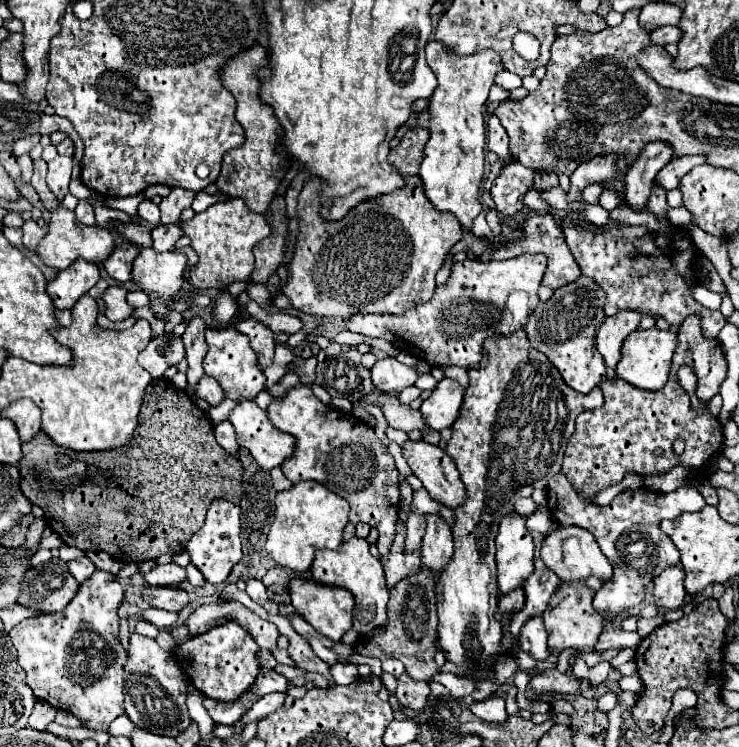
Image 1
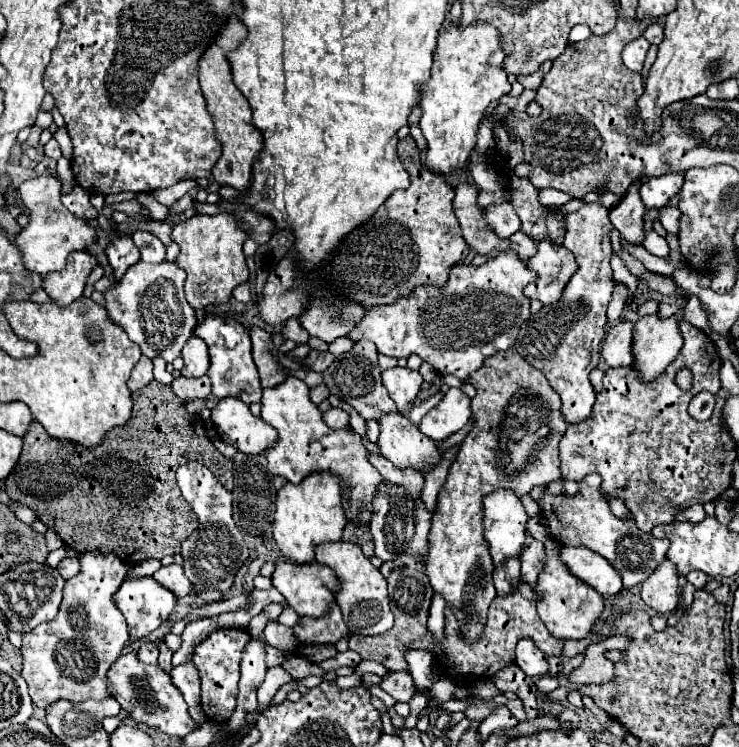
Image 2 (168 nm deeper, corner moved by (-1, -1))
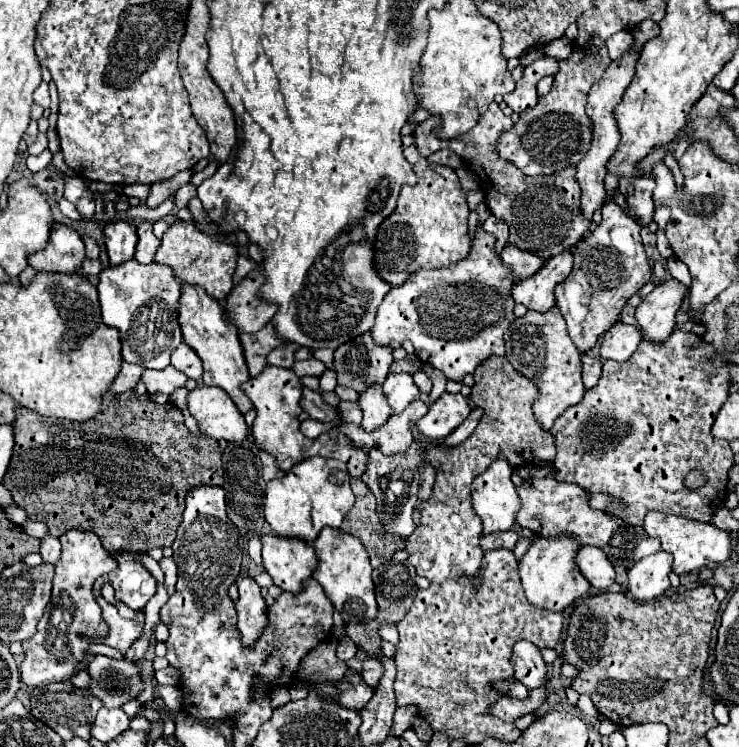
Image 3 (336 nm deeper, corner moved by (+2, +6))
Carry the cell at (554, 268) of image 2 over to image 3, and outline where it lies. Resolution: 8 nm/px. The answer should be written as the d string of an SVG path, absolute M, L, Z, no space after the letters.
M568 250L548 258L536 274L528 278L520 278L512 286L512 296L516 304L524 304L530 310L538 310L538 312L548 312L556 304L554 288L562 284L564 278L568 278L572 264L574 264L574 256Z

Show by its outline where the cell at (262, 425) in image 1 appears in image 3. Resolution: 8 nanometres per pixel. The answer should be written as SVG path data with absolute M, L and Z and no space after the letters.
M198 386L196 390L190 392L188 396L188 408L190 408L190 414L198 420L198 426L200 430L214 438L214 440L232 440L232 442L242 442L248 438L250 434L250 428L248 424L244 422L244 416L242 412L236 408L236 404L232 402L232 398L228 398L228 394L220 388L208 388L208 386Z

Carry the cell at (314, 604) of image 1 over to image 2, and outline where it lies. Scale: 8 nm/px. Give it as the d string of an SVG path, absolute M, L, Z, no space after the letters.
M281 557L275 561L275 571L271 575L271 581L273 581L273 587L279 589L279 593L285 597L287 605L293 607L299 615L321 617L323 613L327 613L329 603L335 601L335 589L337 589L335 573L317 561L299 565L299 563L291 563L285 557Z

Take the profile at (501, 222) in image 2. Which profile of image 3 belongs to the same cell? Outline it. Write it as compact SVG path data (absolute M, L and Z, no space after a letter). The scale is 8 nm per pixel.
M488 218L484 222L484 230L496 238L496 252L500 254L502 248L508 244L508 224L500 218Z

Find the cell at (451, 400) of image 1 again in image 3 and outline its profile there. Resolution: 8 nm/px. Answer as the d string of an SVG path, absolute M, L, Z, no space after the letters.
M444 392L428 408L426 416L416 422L416 426L426 438L430 438L430 442L440 442L454 428L458 428L468 414L470 414L470 406L462 394Z

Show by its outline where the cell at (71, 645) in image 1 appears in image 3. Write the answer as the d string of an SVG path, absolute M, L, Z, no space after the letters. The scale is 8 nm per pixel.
M68 530L60 538L62 556L56 562L56 576L52 588L52 600L44 618L38 622L38 630L30 640L24 640L24 660L20 664L22 682L30 688L52 684L52 682L72 682L74 674L86 666L88 646L108 636L108 624L102 620L102 608L96 604L94 582L96 578L110 574L118 568L116 558L100 544L98 536L82 530Z

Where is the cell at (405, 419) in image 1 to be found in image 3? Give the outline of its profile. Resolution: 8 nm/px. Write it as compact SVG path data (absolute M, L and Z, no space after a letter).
M370 332L356 336L334 352L334 372L338 384L362 394L368 386L382 384L394 358L390 346L376 346Z

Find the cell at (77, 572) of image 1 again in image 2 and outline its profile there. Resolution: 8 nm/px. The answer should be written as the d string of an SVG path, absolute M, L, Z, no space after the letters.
M65 557L59 565L57 565L57 571L61 573L63 579L69 579L73 575L79 573L79 561L75 557Z

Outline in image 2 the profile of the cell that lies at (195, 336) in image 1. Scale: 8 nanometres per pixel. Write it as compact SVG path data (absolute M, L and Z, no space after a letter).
M191 337L187 341L187 345L181 351L183 357L183 369L181 375L183 377L203 377L209 369L209 353L207 353L207 345L199 339L199 337Z

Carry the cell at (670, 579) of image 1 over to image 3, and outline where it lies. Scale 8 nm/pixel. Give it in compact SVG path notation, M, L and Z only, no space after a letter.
M660 550L648 558L638 560L630 570L628 570L628 590L630 594L640 600L656 600L666 594L670 588L670 578L668 574L672 572L672 554Z

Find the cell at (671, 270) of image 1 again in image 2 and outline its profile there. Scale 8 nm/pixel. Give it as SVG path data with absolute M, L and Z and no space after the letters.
M615 285L613 299L611 299L611 303L609 303L609 311L607 311L607 321L609 321L609 323L615 323L615 321L619 319L619 315L623 313L627 301L629 301L627 289L625 289L623 285Z

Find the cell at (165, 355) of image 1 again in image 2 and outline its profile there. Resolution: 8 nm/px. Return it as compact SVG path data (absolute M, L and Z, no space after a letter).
M141 357L127 381L127 387L135 393L137 389L143 389L151 381L153 381L153 361L149 361L147 357Z

